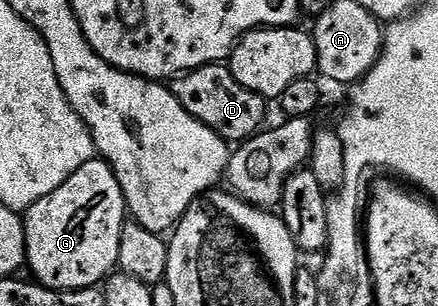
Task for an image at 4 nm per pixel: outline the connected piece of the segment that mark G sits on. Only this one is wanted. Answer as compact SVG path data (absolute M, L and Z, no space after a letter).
M92 159L57 191L37 199L22 214L27 248L26 268L45 289L93 289L102 286L119 264L121 231L128 220L127 200L110 165Z

